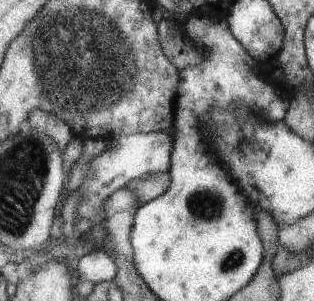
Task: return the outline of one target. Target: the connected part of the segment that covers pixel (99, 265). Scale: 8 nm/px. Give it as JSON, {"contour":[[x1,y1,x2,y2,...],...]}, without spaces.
{"contour":[[93,250,80,258,76,271,79,278,97,284,112,279,116,275,116,265,104,250]]}

